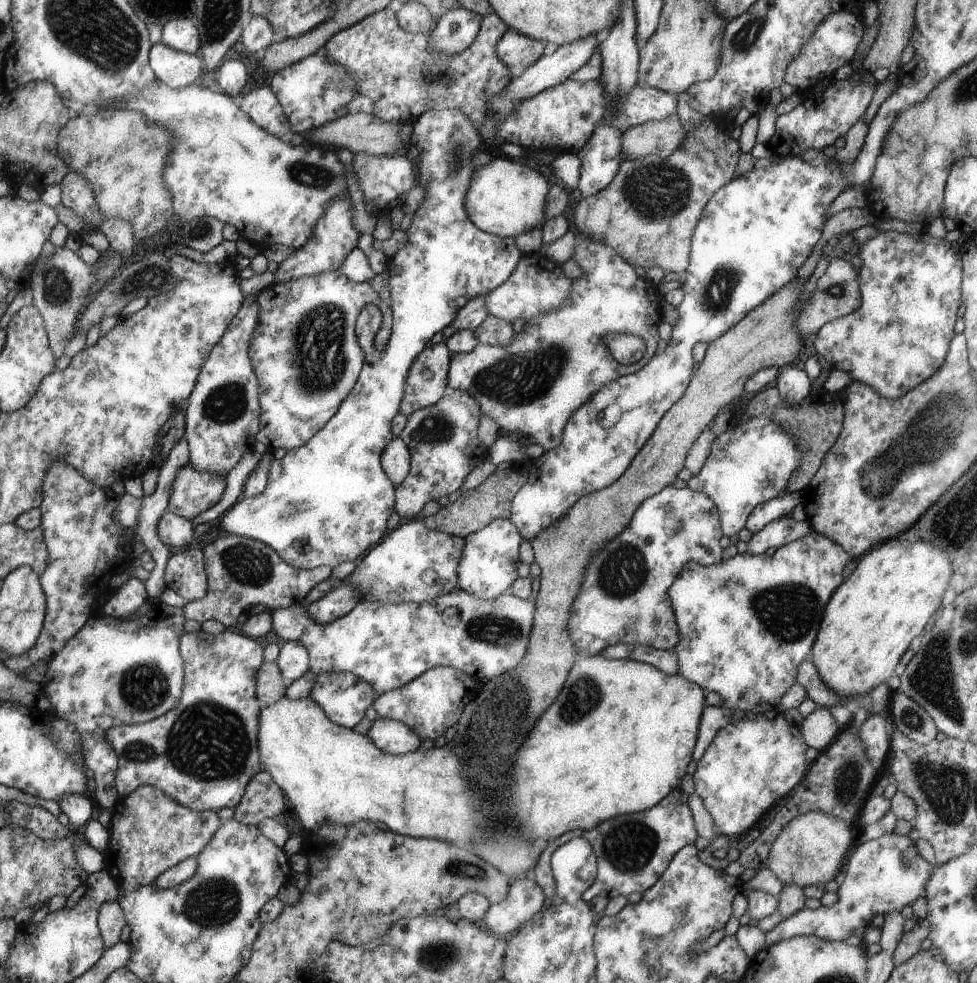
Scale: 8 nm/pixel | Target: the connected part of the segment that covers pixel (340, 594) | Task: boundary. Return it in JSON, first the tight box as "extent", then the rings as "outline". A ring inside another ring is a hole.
{"extent":[308,582,361,624],"outline":[[[344,582],[320,600],[310,603],[308,614],[318,623],[330,624],[348,614],[361,600],[359,589]]]}

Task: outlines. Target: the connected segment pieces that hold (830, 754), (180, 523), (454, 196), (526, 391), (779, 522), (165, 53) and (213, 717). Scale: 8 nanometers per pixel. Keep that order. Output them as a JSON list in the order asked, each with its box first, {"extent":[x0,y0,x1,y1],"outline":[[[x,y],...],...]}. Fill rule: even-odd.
[{"extent":[740,723,877,872],"outline":[[[849,723],[844,727],[836,739],[825,749],[819,752],[802,782],[798,784],[790,796],[786,806],[782,804],[776,816],[772,818],[769,826],[762,830],[762,834],[756,838],[745,850],[741,851],[740,863],[746,870],[756,870],[757,872],[767,869],[767,857],[771,850],[771,845],[779,836],[780,830],[802,814],[809,811],[823,811],[825,814],[840,818],[846,823],[855,822],[862,806],[865,805],[871,789],[877,777],[877,766],[867,756],[865,745],[859,738],[858,728]]]},{"extent":[157,511,198,548],"outline":[[[170,511],[164,512],[161,516],[157,526],[157,533],[160,540],[170,548],[198,545],[198,540],[194,539],[194,528],[191,521]]]},{"extent":[220,109,525,569],"outline":[[[433,109],[414,120],[412,126],[410,143],[422,150],[418,168],[419,184],[428,184],[428,193],[413,214],[407,230],[408,244],[389,258],[387,268],[391,272],[389,291],[394,320],[387,347],[384,352],[374,348],[374,337],[382,324],[382,312],[378,306],[367,304],[366,312],[357,318],[357,340],[362,340],[361,347],[366,359],[361,370],[362,380],[357,380],[358,388],[354,388],[354,396],[342,404],[342,412],[337,412],[308,443],[288,451],[282,459],[274,458],[264,492],[252,498],[240,497],[237,503],[223,513],[220,520],[222,530],[230,535],[262,541],[297,569],[313,569],[322,565],[333,568],[341,562],[356,562],[358,556],[364,556],[372,546],[376,547],[385,538],[386,522],[394,512],[394,484],[381,464],[381,456],[394,438],[392,420],[400,412],[409,368],[428,346],[430,338],[452,323],[457,318],[457,312],[469,300],[490,293],[508,281],[525,256],[515,239],[484,232],[468,217],[465,200],[469,184],[474,172],[482,167],[472,162],[472,156],[480,146],[481,136],[469,116],[456,109]]]},{"extent":[447,234,664,451],"outline":[[[578,234],[573,259],[584,269],[584,276],[574,279],[573,287],[563,305],[556,313],[545,313],[526,323],[524,330],[508,347],[483,345],[481,342],[473,351],[451,355],[447,372],[450,390],[465,390],[481,404],[483,414],[496,420],[500,434],[508,435],[523,445],[540,444],[546,451],[559,447],[564,438],[565,426],[577,411],[595,392],[608,383],[631,375],[645,367],[656,354],[660,302],[664,300],[660,286],[640,278],[630,264],[610,245],[603,245],[590,237]],[[614,333],[641,336],[646,345],[645,355],[634,364],[622,365],[609,351],[606,338]]]},{"extent":[745,515,812,555],"outline":[[[792,515],[774,520],[761,532],[751,536],[747,543],[745,553],[749,555],[760,555],[768,548],[781,548],[790,542],[806,537],[812,531],[808,521],[799,522],[792,518]]]},{"extent":[150,42,204,88],"outline":[[[161,42],[151,48],[150,66],[159,82],[172,88],[192,85],[192,82],[196,82],[204,72],[204,64],[198,58],[198,54],[186,54]]]},{"extent":[104,629,264,811],"outline":[[[231,629],[219,635],[202,630],[187,632],[180,638],[180,649],[185,661],[185,684],[178,706],[145,723],[109,728],[104,735],[104,742],[114,748],[119,758],[117,793],[123,799],[138,787],[150,784],[162,789],[178,804],[198,811],[235,808],[244,798],[245,788],[253,776],[260,772],[258,733],[261,712],[256,693],[264,648],[256,639],[236,634],[236,629]]]}]

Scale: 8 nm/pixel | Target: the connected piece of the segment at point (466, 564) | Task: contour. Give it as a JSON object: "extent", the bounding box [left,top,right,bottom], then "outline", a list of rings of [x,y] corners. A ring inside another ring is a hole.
{"extent":[456,519,522,599],"outline":[[[496,519],[482,530],[465,536],[463,541],[464,554],[457,568],[456,588],[472,593],[482,599],[496,599],[508,593],[518,578],[518,546],[522,537],[517,525],[510,519]]]}

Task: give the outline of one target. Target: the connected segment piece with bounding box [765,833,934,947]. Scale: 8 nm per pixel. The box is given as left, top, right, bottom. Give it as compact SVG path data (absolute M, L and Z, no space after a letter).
M885 833L876 840L858 846L847 861L844 876L839 879L838 901L822 905L817 910L797 911L776 928L765 934L766 947L799 936L817 936L829 941L845 941L858 929L865 929L877 914L890 915L911 907L918 898L925 897L934 870L926 862L909 836Z

